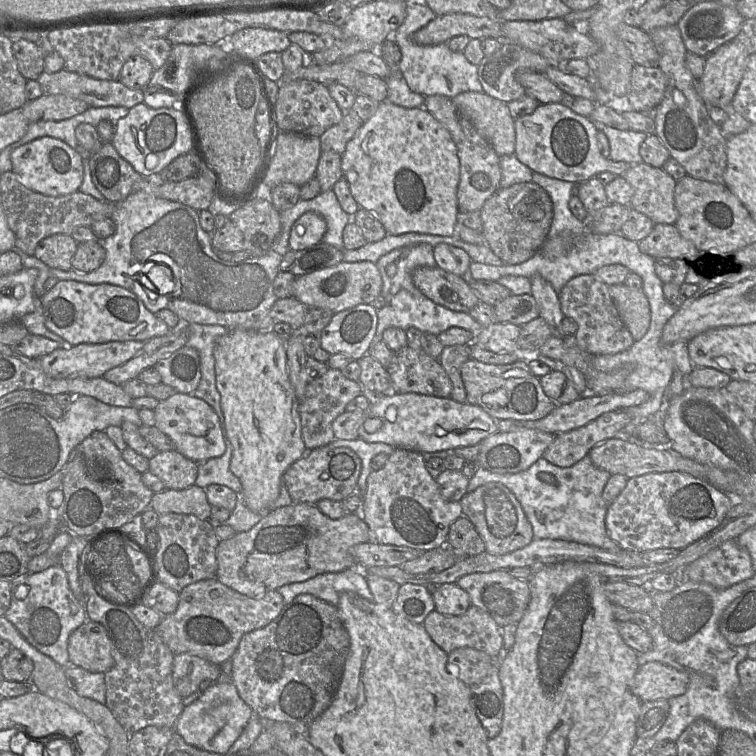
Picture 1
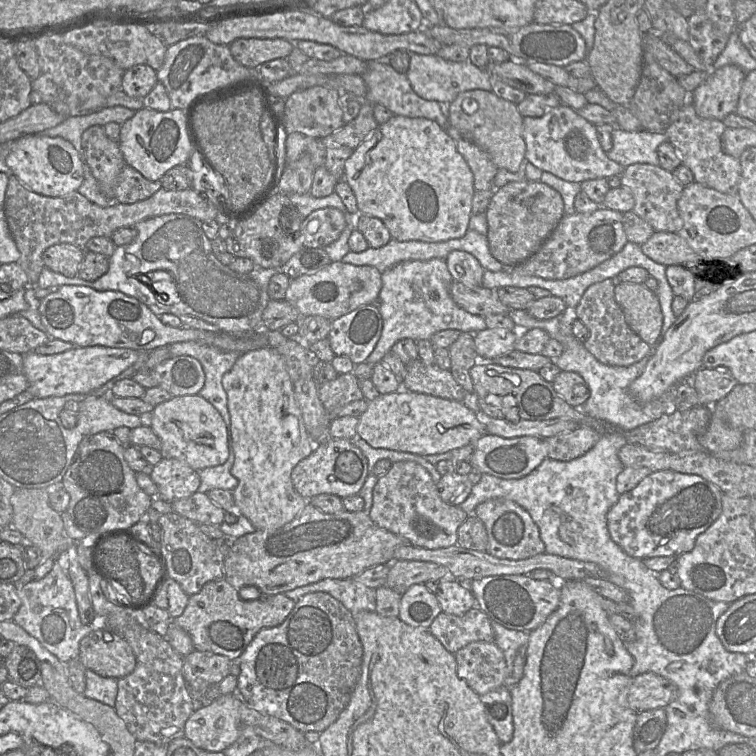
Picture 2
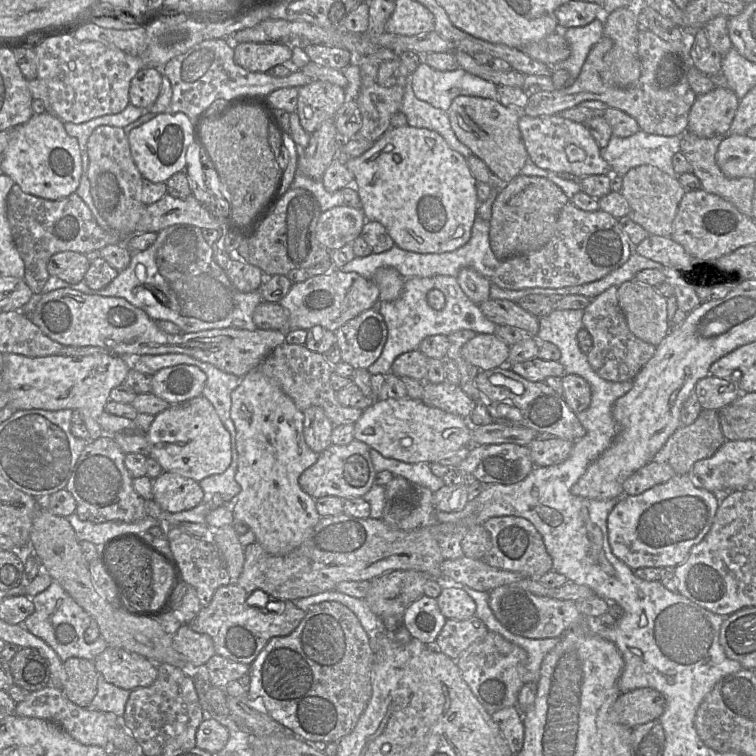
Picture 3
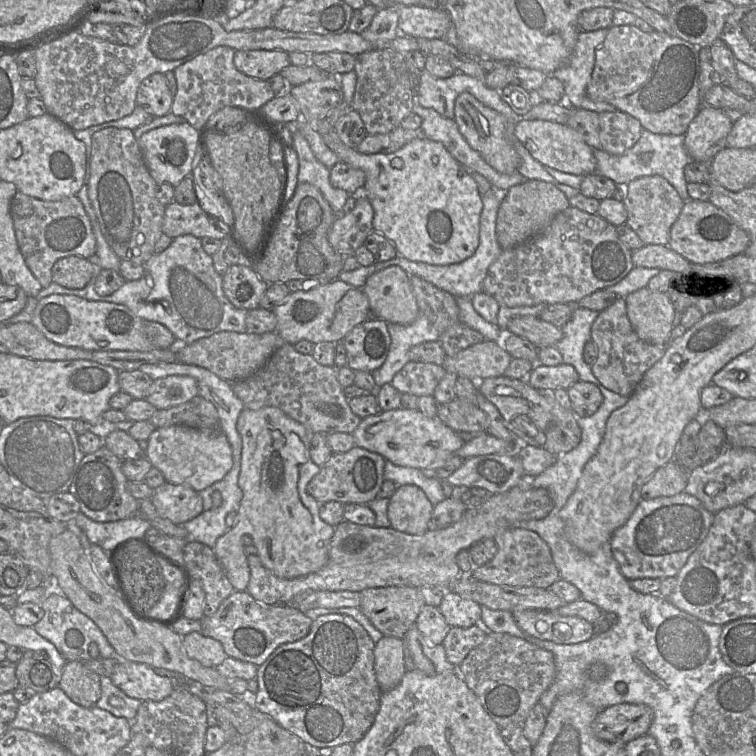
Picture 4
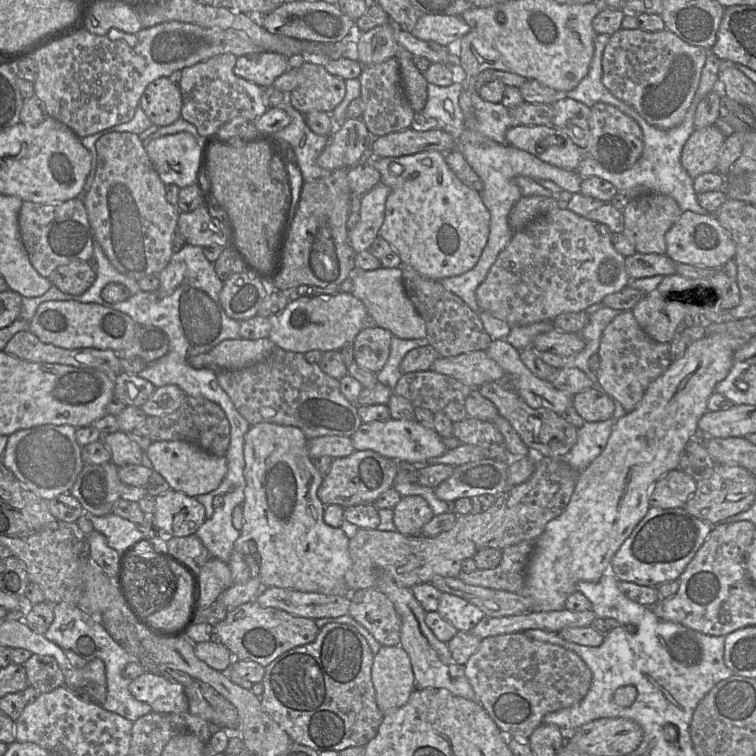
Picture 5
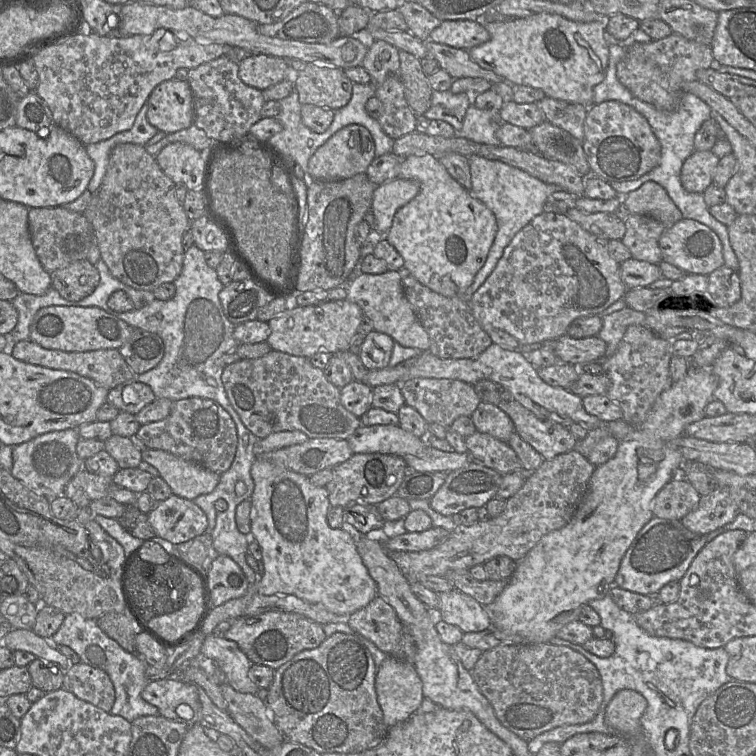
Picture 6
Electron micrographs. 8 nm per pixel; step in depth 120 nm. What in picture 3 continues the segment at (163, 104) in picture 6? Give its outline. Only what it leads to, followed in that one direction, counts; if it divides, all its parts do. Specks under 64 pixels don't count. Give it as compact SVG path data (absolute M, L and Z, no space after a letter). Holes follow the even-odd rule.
M143 68L132 78L129 88L130 104L147 109L157 100L162 82L160 68Z

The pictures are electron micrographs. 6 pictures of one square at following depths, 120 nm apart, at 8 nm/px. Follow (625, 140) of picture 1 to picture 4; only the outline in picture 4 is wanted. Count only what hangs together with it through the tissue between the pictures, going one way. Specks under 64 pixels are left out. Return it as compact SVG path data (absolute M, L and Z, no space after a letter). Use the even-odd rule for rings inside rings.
M643 129L635 145L622 155L612 155L601 149L594 149L592 153L597 161L595 174L605 176L616 184L628 184L642 176L659 175L676 189L685 202L691 199L687 191L688 182L684 176L684 168L692 160L685 149L684 134L655 134Z

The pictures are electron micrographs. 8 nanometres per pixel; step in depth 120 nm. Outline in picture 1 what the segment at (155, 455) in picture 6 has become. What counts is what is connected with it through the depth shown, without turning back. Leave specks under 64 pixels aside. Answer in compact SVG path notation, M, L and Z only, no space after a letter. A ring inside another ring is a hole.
M179 393L161 400L154 409L155 426L173 442L175 450L197 462L220 457L226 446L222 436L219 418L214 409L193 394Z

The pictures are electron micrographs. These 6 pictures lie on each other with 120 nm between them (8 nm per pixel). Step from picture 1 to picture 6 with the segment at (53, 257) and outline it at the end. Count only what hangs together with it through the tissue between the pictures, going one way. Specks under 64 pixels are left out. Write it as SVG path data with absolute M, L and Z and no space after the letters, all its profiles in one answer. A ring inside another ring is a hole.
M87 259L74 261L51 273L51 286L70 301L79 301L91 295L99 282L97 267Z

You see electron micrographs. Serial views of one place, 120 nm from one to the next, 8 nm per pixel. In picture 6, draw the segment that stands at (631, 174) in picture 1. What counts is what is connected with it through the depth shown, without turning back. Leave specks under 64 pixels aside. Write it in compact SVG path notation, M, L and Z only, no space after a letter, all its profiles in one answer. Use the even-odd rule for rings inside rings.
M630 214L625 221L626 233L621 240L636 260L659 264L662 252L659 238L667 226L656 219L640 214Z

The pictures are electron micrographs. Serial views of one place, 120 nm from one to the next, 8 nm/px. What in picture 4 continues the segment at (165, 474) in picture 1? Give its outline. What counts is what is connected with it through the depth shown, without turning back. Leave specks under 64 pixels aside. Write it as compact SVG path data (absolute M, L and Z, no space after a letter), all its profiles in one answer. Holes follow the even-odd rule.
M165 482L154 489L151 499L158 516L176 525L183 525L204 511L199 492L185 485Z

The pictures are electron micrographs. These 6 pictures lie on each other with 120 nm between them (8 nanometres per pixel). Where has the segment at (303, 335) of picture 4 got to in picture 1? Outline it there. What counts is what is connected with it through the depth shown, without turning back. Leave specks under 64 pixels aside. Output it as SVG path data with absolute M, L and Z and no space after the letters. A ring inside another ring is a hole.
M370 261L345 262L296 277L292 297L309 308L323 308L337 313L359 304L370 304L382 290L382 278L375 263Z

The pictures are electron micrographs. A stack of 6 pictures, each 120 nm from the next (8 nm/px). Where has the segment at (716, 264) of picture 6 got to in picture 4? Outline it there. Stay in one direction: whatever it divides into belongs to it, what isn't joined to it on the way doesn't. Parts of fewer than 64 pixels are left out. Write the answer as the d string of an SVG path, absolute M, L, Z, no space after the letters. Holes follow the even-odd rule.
M690 199L671 227L668 246L692 264L725 260L744 253L750 243L749 235L725 212L708 201Z

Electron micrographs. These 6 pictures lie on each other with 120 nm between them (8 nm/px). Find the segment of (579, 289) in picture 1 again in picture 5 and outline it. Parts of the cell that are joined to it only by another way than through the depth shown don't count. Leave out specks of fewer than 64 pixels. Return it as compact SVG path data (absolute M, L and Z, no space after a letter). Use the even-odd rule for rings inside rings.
M620 311L601 335L598 354L601 365L596 372L602 390L617 400L627 413L641 402L649 385L671 364L670 343L656 342L640 327L632 311Z

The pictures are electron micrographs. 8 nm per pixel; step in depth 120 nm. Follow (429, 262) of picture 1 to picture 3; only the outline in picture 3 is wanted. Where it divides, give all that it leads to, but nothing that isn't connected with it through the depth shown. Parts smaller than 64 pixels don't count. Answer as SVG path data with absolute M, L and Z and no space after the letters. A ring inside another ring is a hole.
M436 275L432 277L405 278L400 296L393 301L379 301L374 308L383 316L387 326L387 340L379 358L367 370L371 375L387 375L394 360L401 354L417 350L426 337L448 336L459 330L472 330L477 334L494 334L496 324L488 320L478 305L465 295L455 277ZM437 289L445 297L445 306L434 310L427 302L427 293Z

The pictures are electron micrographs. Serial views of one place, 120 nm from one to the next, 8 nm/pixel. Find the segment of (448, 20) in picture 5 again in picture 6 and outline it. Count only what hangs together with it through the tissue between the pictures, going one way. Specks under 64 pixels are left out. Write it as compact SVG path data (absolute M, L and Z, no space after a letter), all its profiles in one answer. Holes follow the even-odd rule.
M446 20L429 35L429 40L462 50L470 50L490 39L488 31L476 21Z

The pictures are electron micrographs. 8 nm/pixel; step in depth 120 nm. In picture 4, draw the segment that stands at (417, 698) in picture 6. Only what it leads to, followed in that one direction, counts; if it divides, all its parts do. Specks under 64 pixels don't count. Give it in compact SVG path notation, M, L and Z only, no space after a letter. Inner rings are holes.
M383 636L374 647L374 670L382 692L395 688L406 673L403 639Z

